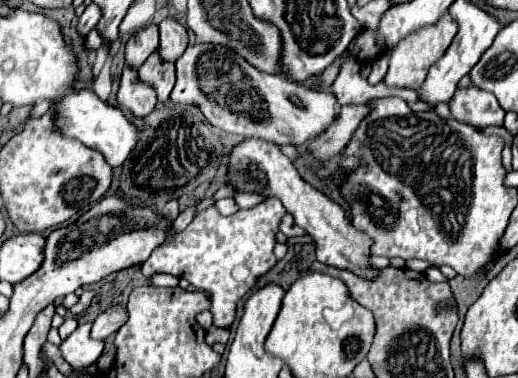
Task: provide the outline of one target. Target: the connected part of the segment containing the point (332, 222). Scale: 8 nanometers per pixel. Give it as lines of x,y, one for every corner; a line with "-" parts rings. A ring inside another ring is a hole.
248,139
236,145
230,155
230,183
238,191
260,191
266,197
270,195
280,197
284,209
296,219
300,227
306,229
306,233
314,237
316,259
320,263
346,269
358,275
360,279
368,279
368,281
378,277
380,271
370,263
370,247
374,241
348,221
346,211
338,203
334,203
322,191
314,189
310,183
302,181
290,159
282,155
282,151
276,145
258,139

